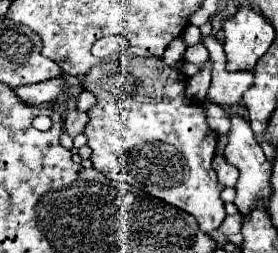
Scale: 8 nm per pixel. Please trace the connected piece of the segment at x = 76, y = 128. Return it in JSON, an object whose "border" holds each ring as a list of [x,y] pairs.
{"border":[[[69,111],[69,115],[65,117],[65,133],[69,133],[71,137],[83,133],[85,125],[87,125],[87,113],[83,111]]]}

